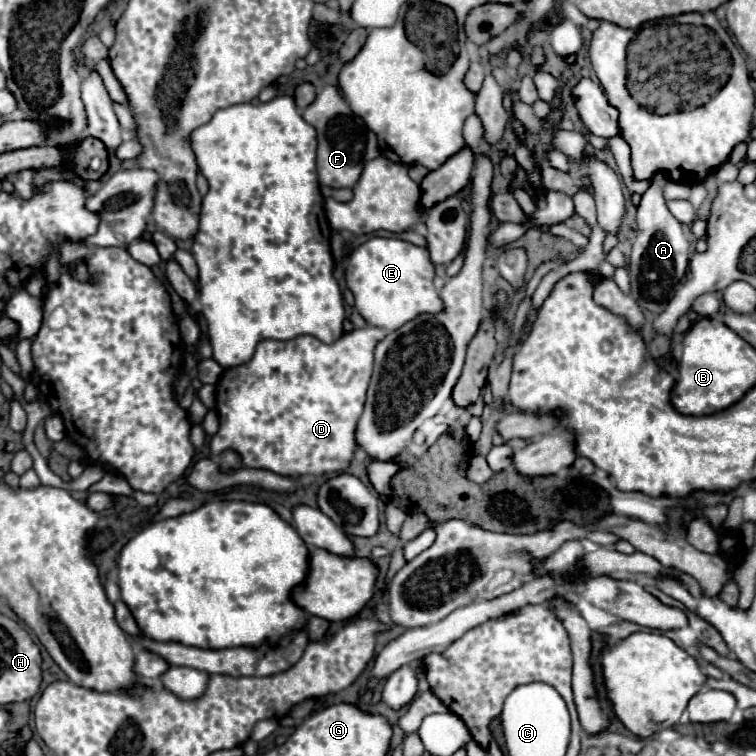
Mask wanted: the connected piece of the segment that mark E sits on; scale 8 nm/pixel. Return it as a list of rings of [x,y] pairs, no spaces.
[[[371,237],[349,255],[347,287],[355,295],[355,309],[369,325],[399,329],[419,313],[439,313],[443,303],[433,287],[433,263],[425,247],[405,243],[395,237]]]

